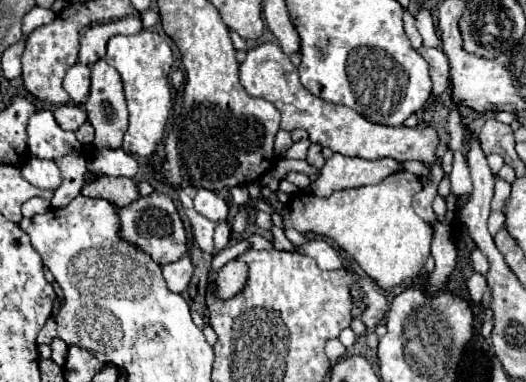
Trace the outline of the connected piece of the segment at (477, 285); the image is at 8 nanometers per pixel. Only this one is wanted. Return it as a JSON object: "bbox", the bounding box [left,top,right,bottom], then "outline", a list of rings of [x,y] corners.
{"bbox":[467,274,485,304],"outline":[[[473,274],[469,280],[467,280],[467,286],[469,286],[469,296],[475,304],[481,304],[483,300],[483,292],[485,292],[485,278],[479,276],[479,274]]]}

